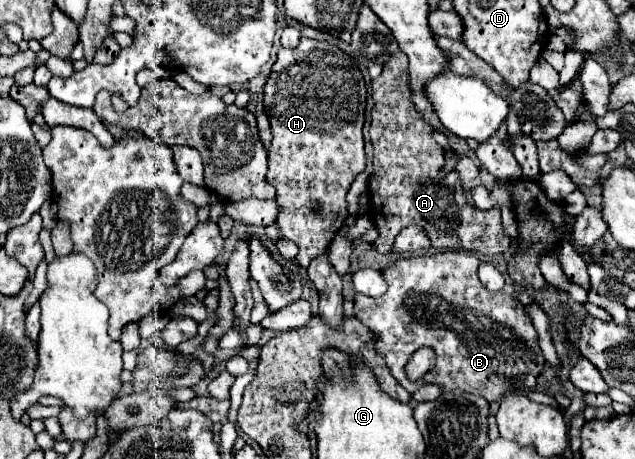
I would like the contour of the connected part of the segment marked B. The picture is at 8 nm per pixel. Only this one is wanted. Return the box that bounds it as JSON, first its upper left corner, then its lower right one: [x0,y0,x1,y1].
[356,252,544,402]

